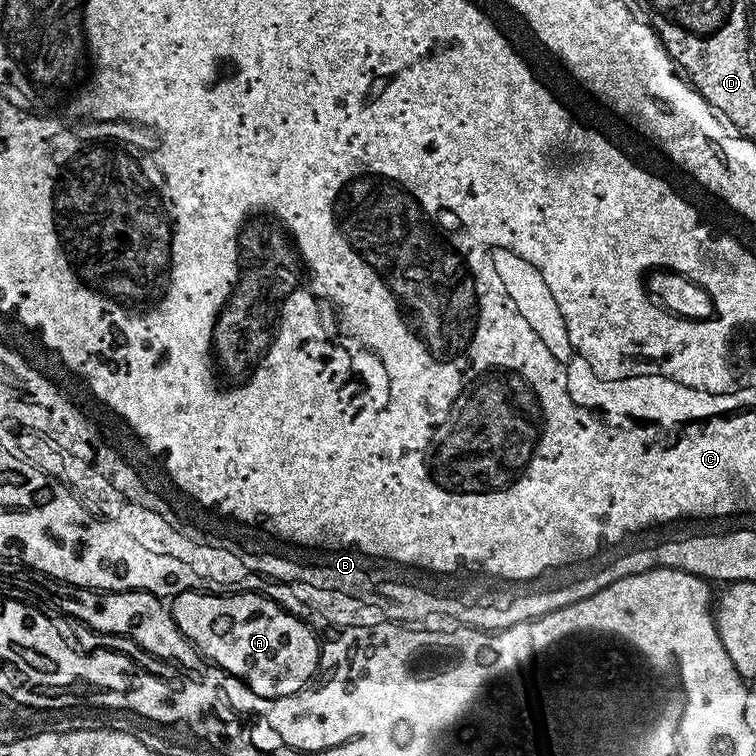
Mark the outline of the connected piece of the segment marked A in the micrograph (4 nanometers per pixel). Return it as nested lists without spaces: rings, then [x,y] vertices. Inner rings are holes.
[[[207,591],[178,593],[177,596],[171,597],[170,611],[180,633],[188,640],[189,644],[204,657],[204,659],[212,661],[213,664],[217,664],[223,672],[230,673],[234,679],[245,684],[251,692],[258,694],[267,700],[280,702],[283,701],[284,697],[290,696],[303,688],[307,688],[310,681],[316,675],[316,669],[320,666],[320,659],[316,657],[316,652],[320,647],[316,644],[312,644],[312,636],[308,636],[309,625],[297,616],[294,617],[293,620],[288,620],[288,616],[284,616],[282,605],[276,604],[274,601],[268,600],[267,598],[264,598],[263,600],[255,599],[254,593],[251,595],[240,592],[235,594],[209,594]]]

